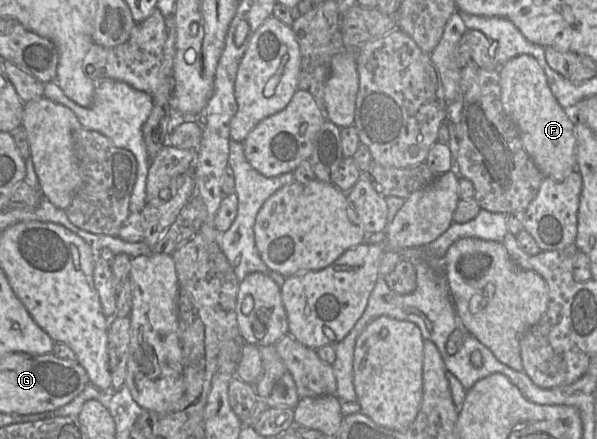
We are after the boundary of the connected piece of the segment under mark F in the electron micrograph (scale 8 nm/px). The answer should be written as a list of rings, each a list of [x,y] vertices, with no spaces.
[[[531,55],[511,58],[499,66],[498,73],[503,110],[517,128],[524,150],[545,177],[563,181],[576,168],[575,118],[557,102],[543,69]]]

